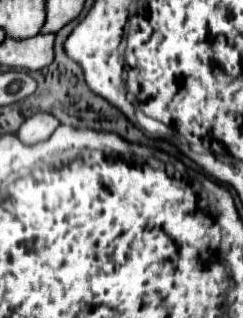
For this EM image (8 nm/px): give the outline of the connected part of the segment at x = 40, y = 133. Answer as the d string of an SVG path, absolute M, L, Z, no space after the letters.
M36 113L22 123L16 135L24 145L36 145L40 141L46 141L56 131L58 125L60 123L56 117L50 117L48 113Z

